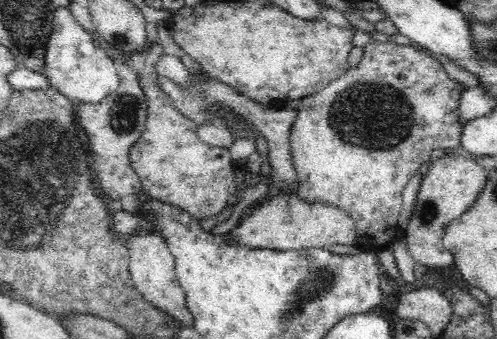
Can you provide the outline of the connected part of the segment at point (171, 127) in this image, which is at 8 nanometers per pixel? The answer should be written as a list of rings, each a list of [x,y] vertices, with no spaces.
[[[158,42],[146,49],[143,53],[136,50],[129,54],[129,64],[131,69],[137,74],[140,86],[144,91],[147,100],[147,117],[144,132],[136,140],[136,144],[130,148],[130,162],[134,173],[141,180],[141,189],[154,200],[164,204],[172,205],[182,209],[184,213],[194,217],[194,219],[205,220],[208,217],[214,218],[221,214],[231,200],[231,197],[238,193],[236,185],[235,167],[237,161],[232,160],[232,156],[227,148],[210,146],[202,143],[197,135],[198,125],[188,118],[182,111],[178,111],[172,103],[168,94],[162,91],[158,83],[159,74],[156,72],[156,62],[163,54],[163,46]]]

